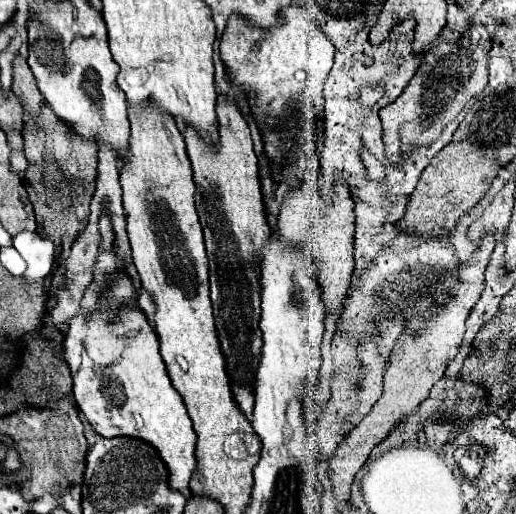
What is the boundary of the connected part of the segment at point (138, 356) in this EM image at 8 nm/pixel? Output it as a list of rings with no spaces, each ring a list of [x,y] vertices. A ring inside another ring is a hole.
[[[107,214],[101,216],[99,230],[103,240],[95,264],[95,282],[87,288],[81,302],[83,314],[71,320],[65,336],[65,358],[73,378],[73,396],[81,414],[87,416],[87,422],[97,434],[103,434],[103,438],[133,436],[151,444],[167,466],[169,486],[183,492],[197,466],[197,438],[191,418],[177,390],[169,382],[171,378],[159,354],[159,340],[147,324],[147,316],[133,306],[135,288],[131,276],[121,270],[119,258],[111,252],[113,230]],[[103,286],[107,286],[107,296],[121,304],[117,316],[113,316],[109,304],[103,310],[99,308]]]

